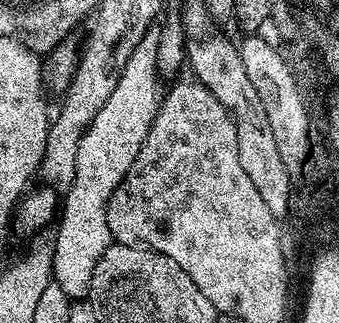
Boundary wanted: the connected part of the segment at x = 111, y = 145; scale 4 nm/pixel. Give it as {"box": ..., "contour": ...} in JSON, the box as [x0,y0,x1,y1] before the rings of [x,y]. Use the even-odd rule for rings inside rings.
{"box":[53,30,160,302],"contour":[[[151,30],[144,34],[144,38],[140,42],[140,46],[136,46],[136,50],[132,54],[132,58],[128,58],[128,62],[122,71],[120,82],[116,82],[116,90],[112,90],[112,98],[108,98],[108,102],[104,102],[104,106],[100,106],[100,114],[96,114],[96,118],[92,118],[92,122],[88,126],[88,130],[80,138],[80,150],[76,150],[76,178],[72,178],[69,188],[65,189],[64,199],[60,204],[60,219],[57,221],[58,237],[53,237],[54,246],[54,278],[53,283],[61,286],[64,294],[70,296],[71,301],[78,302],[83,298],[89,297],[90,283],[92,282],[92,270],[96,270],[96,262],[100,262],[100,258],[104,254],[104,250],[110,247],[112,237],[108,230],[108,218],[106,217],[106,207],[112,198],[112,194],[116,190],[116,186],[120,186],[120,182],[128,174],[128,170],[132,166],[132,162],[136,162],[136,154],[140,154],[140,146],[144,142],[144,138],[148,138],[148,130],[154,121],[154,115],[158,113],[160,103],[160,91],[158,92],[158,79],[160,73],[158,70],[158,32]]]}

